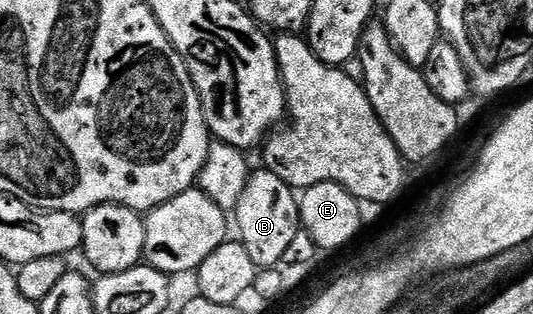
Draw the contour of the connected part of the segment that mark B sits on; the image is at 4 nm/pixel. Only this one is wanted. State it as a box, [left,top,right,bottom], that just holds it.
[234,168,302,268]

